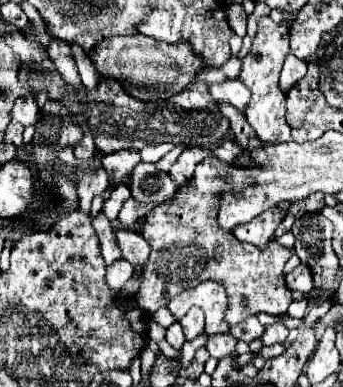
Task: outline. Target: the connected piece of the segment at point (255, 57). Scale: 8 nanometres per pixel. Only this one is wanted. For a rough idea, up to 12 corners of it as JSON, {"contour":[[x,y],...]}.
{"contour":[[261,18],[239,80],[249,124],[271,144],[291,140],[279,72],[291,24]]}

